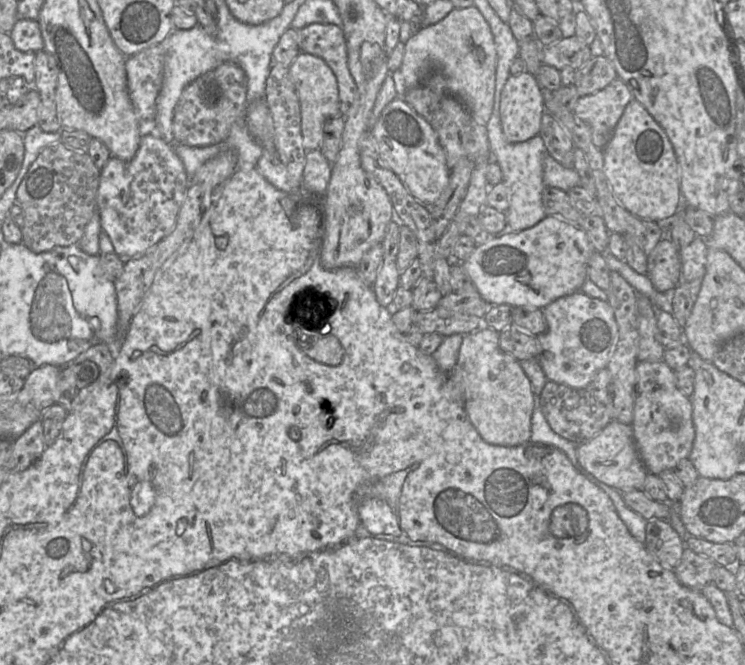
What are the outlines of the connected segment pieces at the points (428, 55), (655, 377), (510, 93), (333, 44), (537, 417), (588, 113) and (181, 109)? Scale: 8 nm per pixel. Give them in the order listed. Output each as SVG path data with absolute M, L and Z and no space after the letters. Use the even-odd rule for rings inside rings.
M453 8L441 21L411 35L404 46L400 70L407 89L422 84L428 71L438 68L446 80L446 90L458 98L481 124L490 119L495 93L496 48L488 22L478 8Z
M664 360L637 363L632 428L638 452L649 473L659 475L664 470L673 470L680 460L689 457L695 439L692 403L678 389L675 373Z
M528 71L510 75L501 91L499 110L508 142L524 142L538 135L545 106L536 77Z
M309 24L298 30L300 52L322 58L335 75L340 114L345 116L357 98L357 87L348 68L344 32L334 24Z
M536 406L532 413L530 441L533 445L546 445L562 452L575 469L594 484L594 476L586 471L577 459L577 445L559 436L551 429L539 406Z
M616 78L603 89L579 97L573 113L590 125L593 144L604 150L632 99L629 87L621 79Z
M224 62L188 84L175 106L173 135L175 140L191 147L205 147L224 141L232 124L246 116L247 77L236 63Z

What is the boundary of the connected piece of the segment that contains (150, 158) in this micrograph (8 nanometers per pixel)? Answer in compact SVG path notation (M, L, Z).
M156 133L141 136L138 151L130 161L111 155L100 171L97 212L114 253L122 259L131 259L167 236L176 224L188 187L189 178L181 159Z

